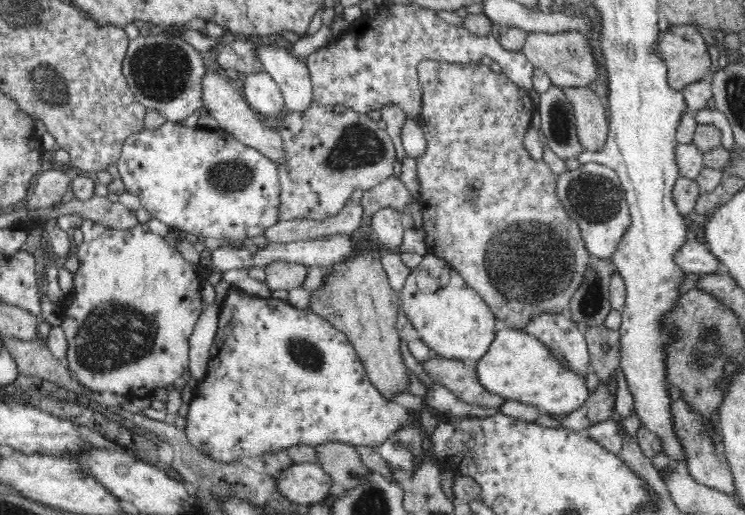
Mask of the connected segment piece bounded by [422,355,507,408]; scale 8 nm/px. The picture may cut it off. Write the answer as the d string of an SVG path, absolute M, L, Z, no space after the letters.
M434 356L422 362L423 369L431 380L446 386L452 394L468 404L484 408L498 407L507 400L495 395L478 383L475 378L474 364L466 365L458 359L445 359Z

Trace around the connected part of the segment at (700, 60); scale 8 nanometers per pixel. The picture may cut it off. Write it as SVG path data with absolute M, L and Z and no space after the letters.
M671 25L667 32L660 34L658 48L654 54L666 65L666 81L675 91L682 91L690 84L702 81L706 74L712 72L712 60L706 47L706 40L692 25Z

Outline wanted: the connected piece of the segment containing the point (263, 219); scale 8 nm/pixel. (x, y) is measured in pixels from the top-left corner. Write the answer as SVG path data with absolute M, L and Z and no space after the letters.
M167 121L160 129L142 129L140 132L134 132L130 134L124 140L121 156L119 157L117 164L118 172L125 185L126 192L130 192L140 199L141 207L146 208L150 213L151 218L156 218L160 222L164 222L169 229L180 229L187 234L192 234L202 237L212 237L216 239L229 238L235 242L244 241L246 238L254 238L258 235L262 235L270 226L276 224L280 220L278 203L281 191L281 184L279 183L279 176L277 173L277 164L272 159L264 156L261 152L258 152L255 148L242 144L234 135L226 132L220 126L207 131L199 126L186 126L179 125L178 123L172 123Z

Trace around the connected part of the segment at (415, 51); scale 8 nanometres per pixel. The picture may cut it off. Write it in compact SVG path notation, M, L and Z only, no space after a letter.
M385 3L379 7L374 18L362 15L350 24L346 34L348 36L342 36L326 48L320 47L307 57L306 67L310 69L316 105L338 104L352 111L369 113L394 103L408 117L420 120L423 94L417 73L418 64L443 61L468 66L484 56L490 56L493 62L497 62L502 73L518 88L528 92L533 89L534 66L522 49L506 50L492 34L483 37L471 34L464 26L446 22L438 14L418 5Z

